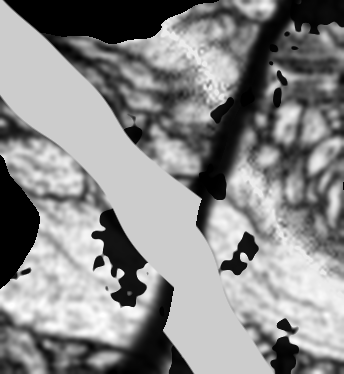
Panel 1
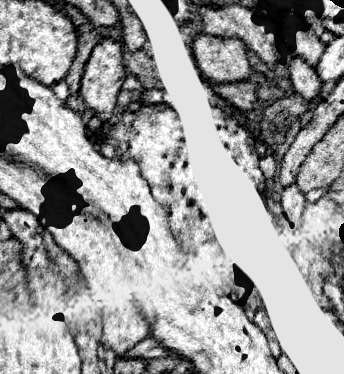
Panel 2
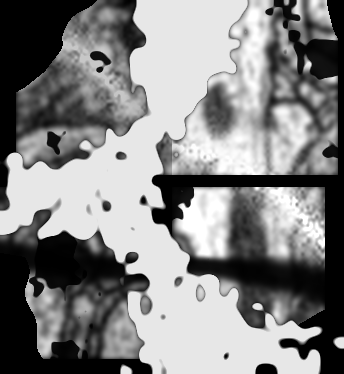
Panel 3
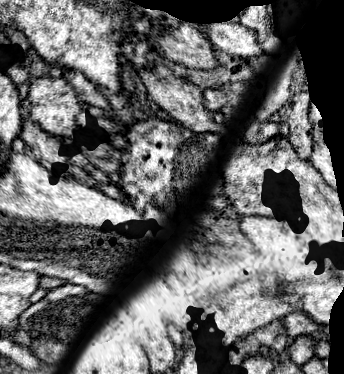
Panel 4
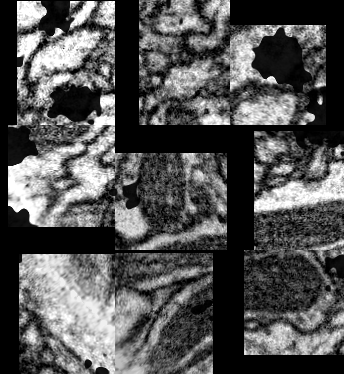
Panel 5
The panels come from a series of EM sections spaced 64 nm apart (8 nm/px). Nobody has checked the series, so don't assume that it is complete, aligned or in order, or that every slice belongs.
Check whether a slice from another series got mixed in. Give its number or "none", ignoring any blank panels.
none

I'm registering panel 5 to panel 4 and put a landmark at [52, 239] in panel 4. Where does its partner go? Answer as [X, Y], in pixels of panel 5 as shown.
[340, 217]

